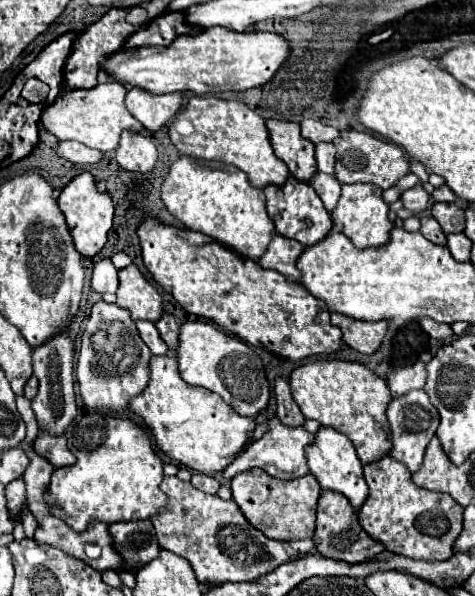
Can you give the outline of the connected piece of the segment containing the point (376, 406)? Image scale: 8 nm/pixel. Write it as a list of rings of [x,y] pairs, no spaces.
[[[342,346],[342,350],[336,356],[342,360],[316,360],[296,368],[290,374],[292,398],[296,400],[306,418],[312,418],[322,426],[346,434],[356,446],[362,464],[376,462],[388,456],[392,450],[392,436],[386,418],[386,406],[392,400],[390,388],[386,380],[380,378],[380,372],[376,376],[372,370],[368,370],[370,368],[368,356],[360,358],[364,366],[352,362],[352,350],[348,346]]]

